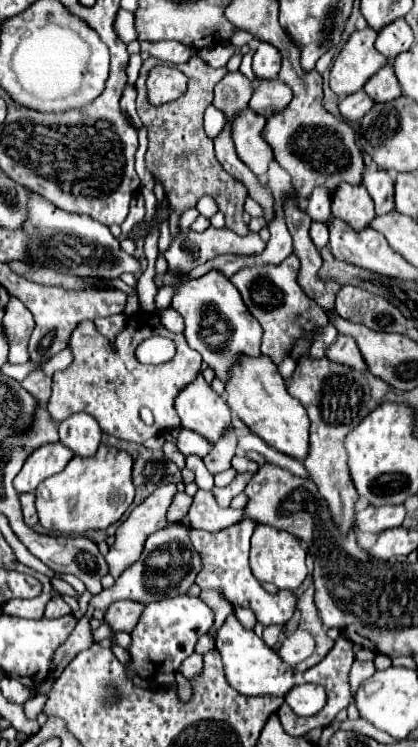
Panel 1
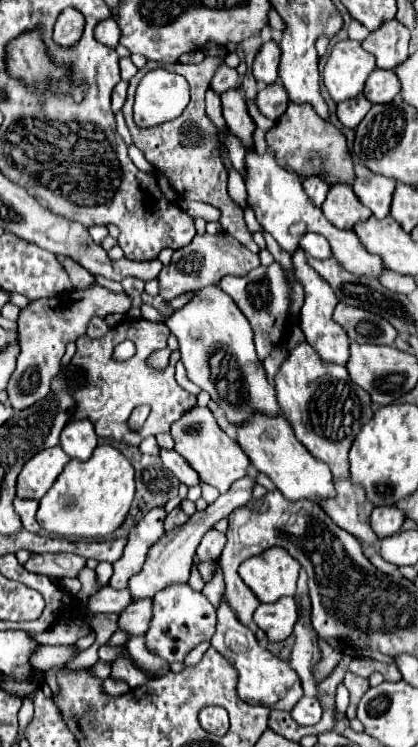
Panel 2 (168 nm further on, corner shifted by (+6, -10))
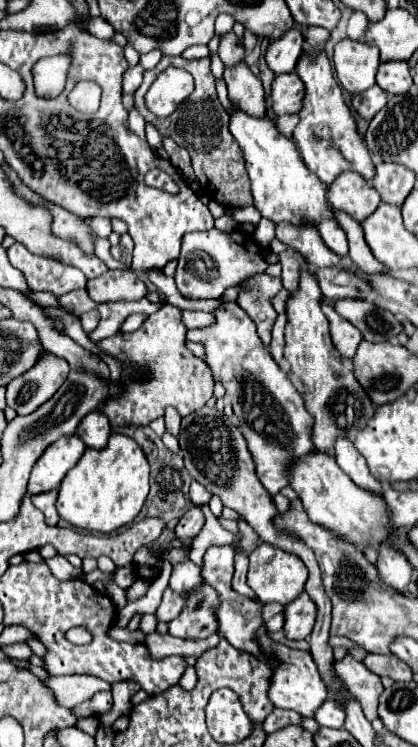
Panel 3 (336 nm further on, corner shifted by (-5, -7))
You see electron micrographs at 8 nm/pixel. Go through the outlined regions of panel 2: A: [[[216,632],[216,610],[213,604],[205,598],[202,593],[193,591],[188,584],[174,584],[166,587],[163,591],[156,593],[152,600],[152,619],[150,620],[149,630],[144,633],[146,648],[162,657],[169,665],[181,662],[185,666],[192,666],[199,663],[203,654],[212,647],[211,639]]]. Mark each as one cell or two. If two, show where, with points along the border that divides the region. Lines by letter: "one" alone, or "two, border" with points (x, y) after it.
A: two, border (210, 642), (204, 641), (197, 644), (184, 658), (184, 662)

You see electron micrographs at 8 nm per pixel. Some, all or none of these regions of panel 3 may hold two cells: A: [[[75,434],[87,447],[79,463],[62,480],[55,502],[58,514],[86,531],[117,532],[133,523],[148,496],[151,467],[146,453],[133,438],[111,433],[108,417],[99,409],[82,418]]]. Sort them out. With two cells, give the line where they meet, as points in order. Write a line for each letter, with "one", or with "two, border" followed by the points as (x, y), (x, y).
A: two, border (111, 433), (105, 445), (100, 449), (87, 447)

